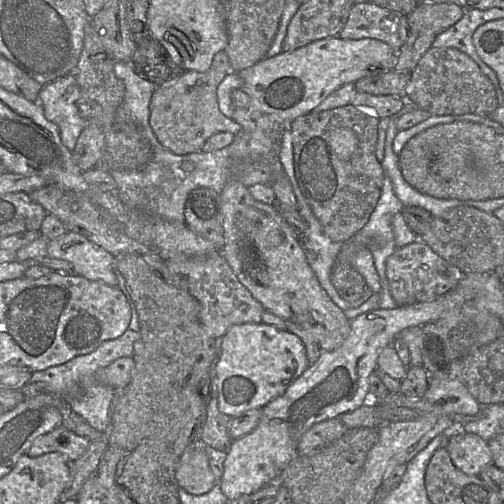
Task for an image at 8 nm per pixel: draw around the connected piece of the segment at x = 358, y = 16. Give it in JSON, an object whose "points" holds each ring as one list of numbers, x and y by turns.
{"points":[[357,1,350,10,348,20,338,34,342,39,376,39,396,52,409,36,407,16,381,8,367,1]]}

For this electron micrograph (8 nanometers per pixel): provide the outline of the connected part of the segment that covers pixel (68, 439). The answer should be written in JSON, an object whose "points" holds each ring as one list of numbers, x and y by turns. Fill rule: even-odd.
{"points":[[61,426,37,438,28,451,30,457,59,452,72,462,79,459,89,448,90,440]]}

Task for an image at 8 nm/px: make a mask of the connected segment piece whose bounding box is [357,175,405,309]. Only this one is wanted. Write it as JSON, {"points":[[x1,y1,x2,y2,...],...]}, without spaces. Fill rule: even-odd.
{"points":[[385,175,378,203,367,224,359,230,362,237,368,239,368,249,371,251,374,264,381,282,381,301,379,308,395,309,399,305,393,299,386,276,386,262,397,250,392,220,396,214,402,213,405,205,394,193,392,182]]}

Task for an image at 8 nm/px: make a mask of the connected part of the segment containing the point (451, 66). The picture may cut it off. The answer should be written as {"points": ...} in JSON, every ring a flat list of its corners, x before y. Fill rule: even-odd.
{"points":[[431,47,411,72,407,97,417,108,430,115,490,115,497,109,498,101,491,81,480,71,477,64,456,48]]}

